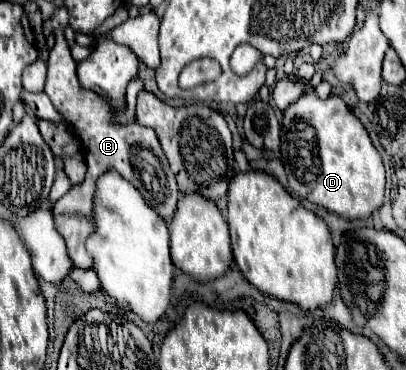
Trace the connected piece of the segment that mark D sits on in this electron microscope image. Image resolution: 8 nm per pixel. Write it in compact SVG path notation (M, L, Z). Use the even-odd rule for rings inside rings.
M314 92L302 94L284 110L282 164L290 188L302 200L318 204L344 220L368 218L384 204L384 164L360 120L338 98L320 100Z

